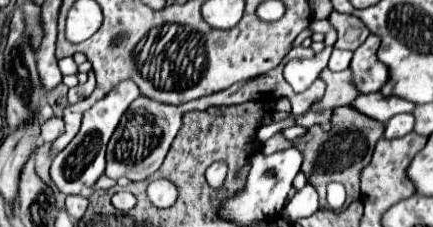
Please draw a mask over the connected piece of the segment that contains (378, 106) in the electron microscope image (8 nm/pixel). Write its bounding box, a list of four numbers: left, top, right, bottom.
[352,92,416,122]

